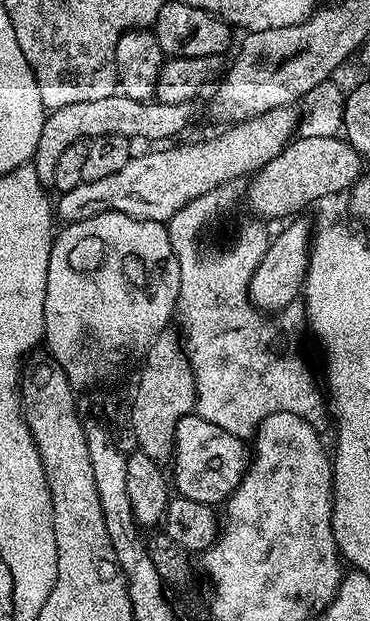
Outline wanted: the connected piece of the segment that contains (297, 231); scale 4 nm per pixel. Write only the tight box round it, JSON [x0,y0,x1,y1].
[248,217,314,313]

